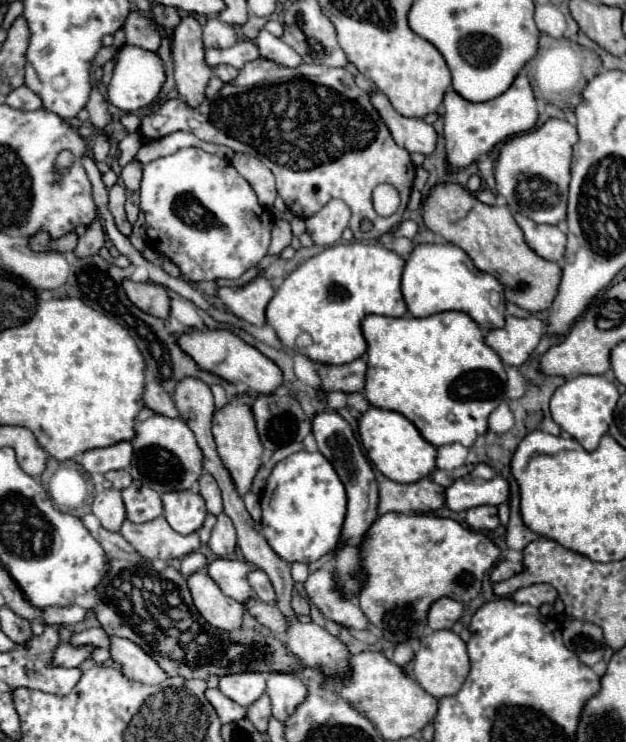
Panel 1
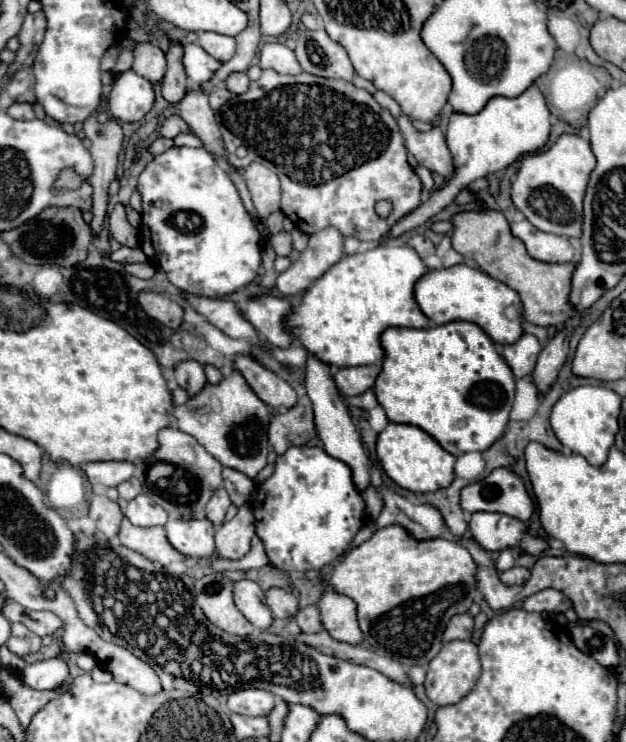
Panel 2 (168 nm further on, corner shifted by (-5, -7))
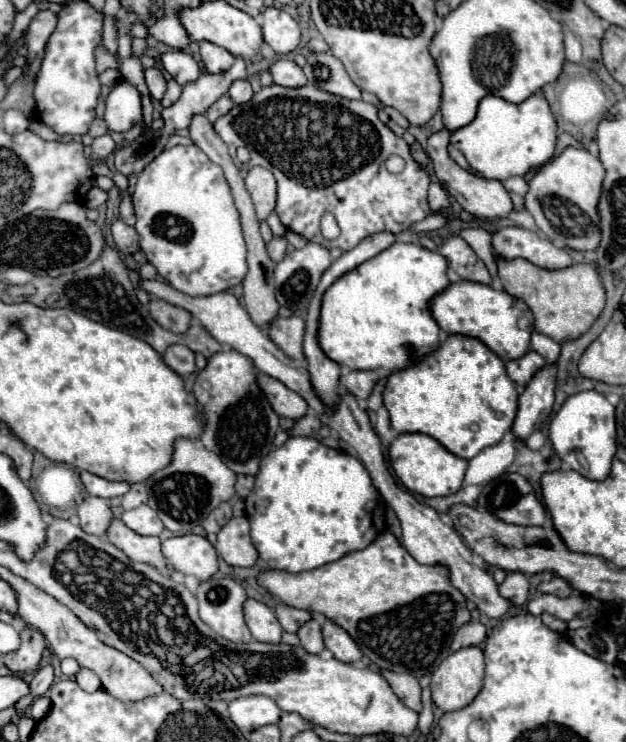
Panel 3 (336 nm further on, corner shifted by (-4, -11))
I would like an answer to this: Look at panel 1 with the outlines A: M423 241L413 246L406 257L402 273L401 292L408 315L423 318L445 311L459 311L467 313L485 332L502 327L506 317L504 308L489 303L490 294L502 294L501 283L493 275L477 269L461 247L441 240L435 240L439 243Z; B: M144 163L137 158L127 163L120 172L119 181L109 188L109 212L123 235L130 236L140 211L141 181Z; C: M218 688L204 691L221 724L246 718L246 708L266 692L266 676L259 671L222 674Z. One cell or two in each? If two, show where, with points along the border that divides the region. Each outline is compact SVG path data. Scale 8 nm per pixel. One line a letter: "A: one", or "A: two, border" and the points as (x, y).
A: one
B: two, border (120, 181), (125, 190), (124, 211), (128, 222), (132, 225)
C: two, border (217, 688), (231, 698), (245, 708)

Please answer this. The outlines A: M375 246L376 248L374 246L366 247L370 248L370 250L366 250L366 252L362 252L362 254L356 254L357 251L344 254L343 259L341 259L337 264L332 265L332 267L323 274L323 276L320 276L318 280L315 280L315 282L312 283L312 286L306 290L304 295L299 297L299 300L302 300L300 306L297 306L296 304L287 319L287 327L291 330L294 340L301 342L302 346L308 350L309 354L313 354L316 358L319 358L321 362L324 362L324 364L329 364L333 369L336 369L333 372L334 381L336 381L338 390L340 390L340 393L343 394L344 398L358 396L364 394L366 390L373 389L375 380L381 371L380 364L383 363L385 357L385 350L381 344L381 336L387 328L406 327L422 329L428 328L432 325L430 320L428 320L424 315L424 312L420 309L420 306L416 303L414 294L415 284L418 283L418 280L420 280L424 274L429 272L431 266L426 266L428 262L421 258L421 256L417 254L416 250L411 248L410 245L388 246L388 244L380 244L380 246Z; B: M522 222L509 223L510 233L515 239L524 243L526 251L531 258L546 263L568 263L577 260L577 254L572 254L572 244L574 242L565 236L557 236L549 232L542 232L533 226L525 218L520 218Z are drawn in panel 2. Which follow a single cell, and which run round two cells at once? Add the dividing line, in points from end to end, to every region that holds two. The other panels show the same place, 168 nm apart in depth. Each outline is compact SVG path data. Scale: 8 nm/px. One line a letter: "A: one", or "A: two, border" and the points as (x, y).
A: two, border (379, 364), (355, 365), (336, 369)
B: one

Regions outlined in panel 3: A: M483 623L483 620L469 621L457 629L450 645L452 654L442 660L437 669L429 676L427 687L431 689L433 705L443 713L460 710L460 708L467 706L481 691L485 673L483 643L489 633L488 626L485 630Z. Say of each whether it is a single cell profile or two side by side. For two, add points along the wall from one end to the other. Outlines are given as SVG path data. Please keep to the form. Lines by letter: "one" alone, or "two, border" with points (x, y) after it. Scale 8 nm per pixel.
A: two, border (482, 646), (467, 645), (452, 651)

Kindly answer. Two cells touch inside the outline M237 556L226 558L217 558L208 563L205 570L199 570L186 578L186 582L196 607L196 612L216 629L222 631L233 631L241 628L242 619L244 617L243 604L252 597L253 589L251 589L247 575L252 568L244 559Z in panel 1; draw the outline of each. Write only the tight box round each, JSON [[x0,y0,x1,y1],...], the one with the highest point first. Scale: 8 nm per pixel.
[[205,557,255,604],[186,570,244,631]]

